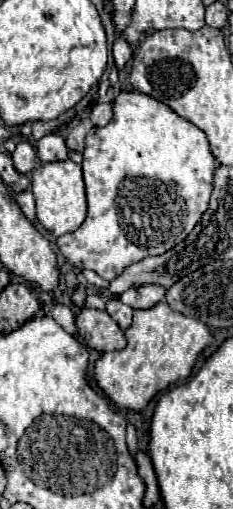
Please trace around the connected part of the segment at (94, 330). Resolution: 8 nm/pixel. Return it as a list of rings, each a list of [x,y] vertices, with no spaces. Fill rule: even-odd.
[[[82,307],[76,315],[76,327],[78,335],[86,339],[86,345],[100,353],[118,351],[126,347],[124,331],[106,311]]]

